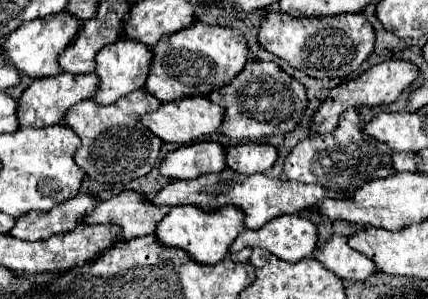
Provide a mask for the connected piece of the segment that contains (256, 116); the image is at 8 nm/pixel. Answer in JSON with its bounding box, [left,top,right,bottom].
[209,61,309,141]

